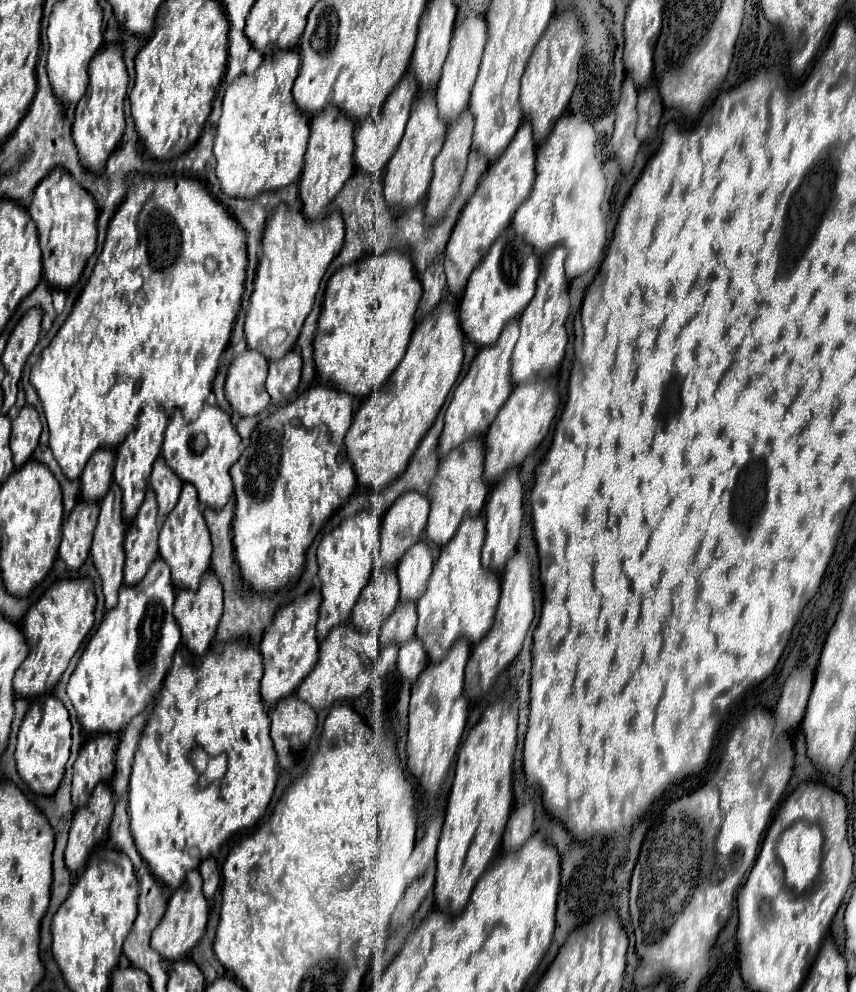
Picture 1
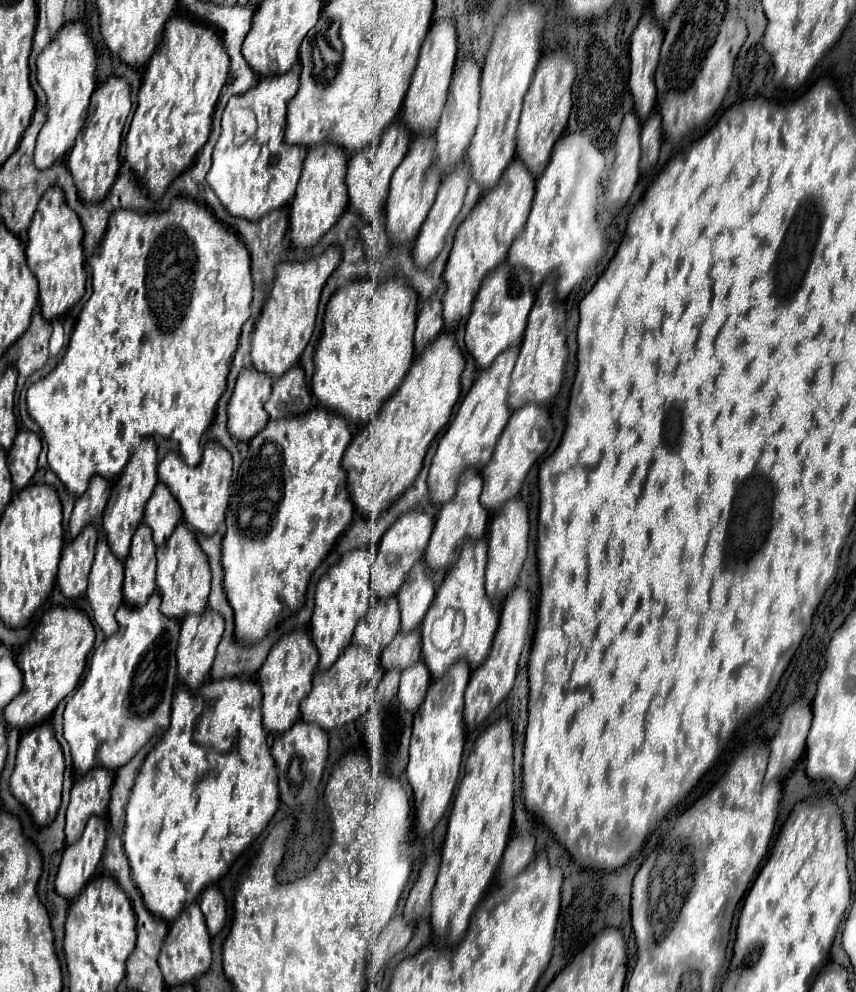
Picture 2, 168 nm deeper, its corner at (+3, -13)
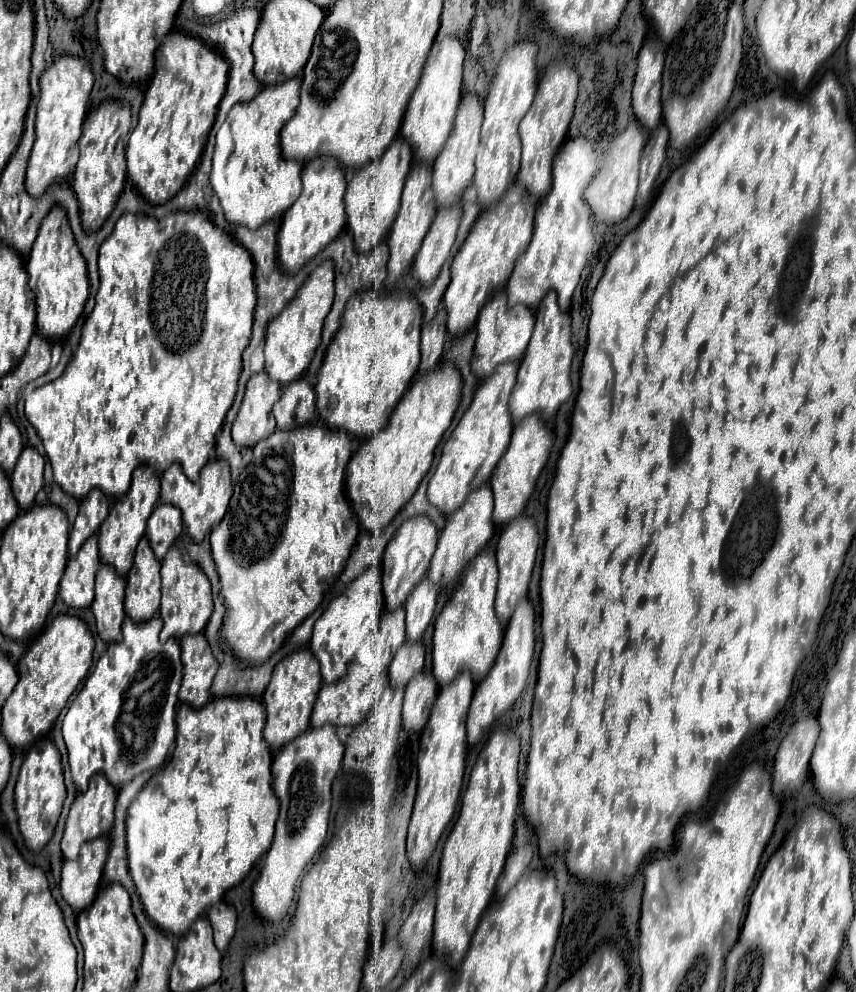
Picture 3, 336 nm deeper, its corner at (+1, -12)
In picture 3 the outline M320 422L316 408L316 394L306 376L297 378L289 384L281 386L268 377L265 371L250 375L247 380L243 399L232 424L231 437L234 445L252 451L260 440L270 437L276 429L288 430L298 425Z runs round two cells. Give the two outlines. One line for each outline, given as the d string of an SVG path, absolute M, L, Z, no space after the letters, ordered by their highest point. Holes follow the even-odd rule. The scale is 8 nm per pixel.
M265 371L250 375L243 399L232 424L234 445L252 451L260 440L270 437L277 429L272 408L280 398L281 385L268 377Z
M306 376L281 387L280 398L272 408L277 429L288 430L298 425L320 422L316 394Z

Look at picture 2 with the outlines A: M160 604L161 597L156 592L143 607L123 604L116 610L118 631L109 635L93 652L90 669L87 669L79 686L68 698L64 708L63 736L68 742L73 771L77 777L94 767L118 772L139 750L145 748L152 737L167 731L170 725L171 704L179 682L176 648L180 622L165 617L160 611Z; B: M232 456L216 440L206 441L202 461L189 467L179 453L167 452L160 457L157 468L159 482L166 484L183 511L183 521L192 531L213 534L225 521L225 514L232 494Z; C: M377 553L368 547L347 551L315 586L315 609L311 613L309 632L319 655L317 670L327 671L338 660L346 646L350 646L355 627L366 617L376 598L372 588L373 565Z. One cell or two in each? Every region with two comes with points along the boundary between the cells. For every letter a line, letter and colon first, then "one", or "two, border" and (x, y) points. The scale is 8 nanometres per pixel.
A: one
B: one
C: one

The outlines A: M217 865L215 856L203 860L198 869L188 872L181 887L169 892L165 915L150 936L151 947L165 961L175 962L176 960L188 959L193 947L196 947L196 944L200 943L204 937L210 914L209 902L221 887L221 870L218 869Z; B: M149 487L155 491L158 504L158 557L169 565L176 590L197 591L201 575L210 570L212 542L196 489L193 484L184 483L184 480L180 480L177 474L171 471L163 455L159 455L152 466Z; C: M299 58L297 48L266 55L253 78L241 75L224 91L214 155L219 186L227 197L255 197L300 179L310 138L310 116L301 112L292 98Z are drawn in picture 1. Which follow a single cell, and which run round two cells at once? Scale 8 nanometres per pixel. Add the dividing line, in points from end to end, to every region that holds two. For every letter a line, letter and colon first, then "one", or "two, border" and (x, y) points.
A: two, border (198, 869), (201, 876), (201, 891), (208, 902)
B: two, border (184, 483), (181, 486), (176, 504), (161, 522)
C: one

